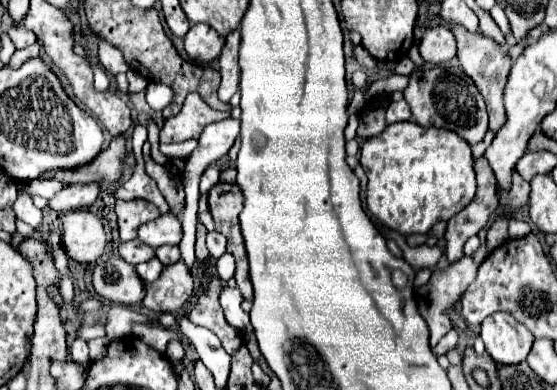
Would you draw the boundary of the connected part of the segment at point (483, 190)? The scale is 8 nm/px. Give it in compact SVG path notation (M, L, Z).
M479 156L474 161L475 174L477 174L477 194L471 204L467 204L459 214L455 214L447 224L447 258L449 262L457 262L463 258L463 244L469 236L477 234L485 228L489 216L497 210L497 186L495 176L489 162Z

